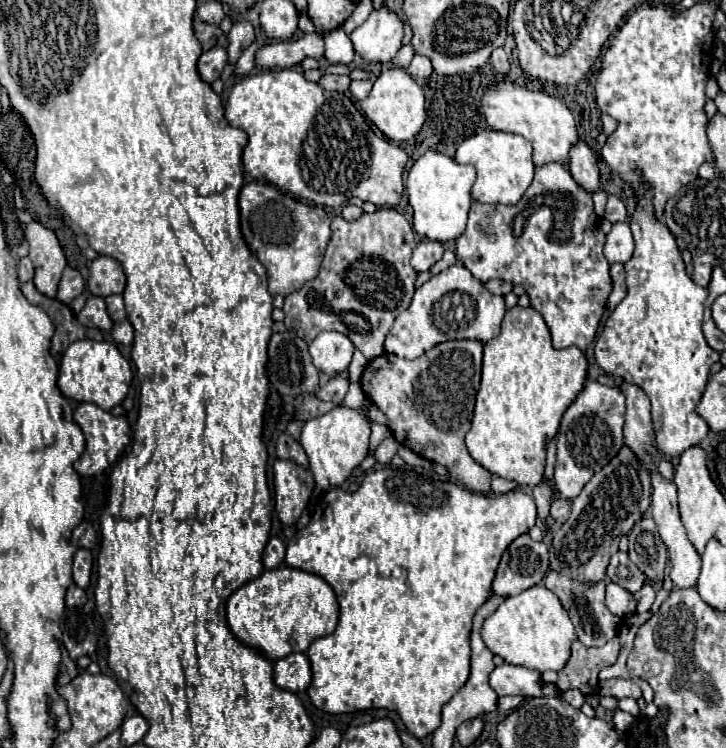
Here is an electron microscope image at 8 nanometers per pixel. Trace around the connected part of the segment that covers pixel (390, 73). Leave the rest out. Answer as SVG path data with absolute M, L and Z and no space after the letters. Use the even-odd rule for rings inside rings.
M389 68L381 72L375 80L369 96L361 102L367 120L371 120L389 140L393 142L407 142L411 140L423 126L427 112L425 112L425 96L417 82L403 70L403 68Z

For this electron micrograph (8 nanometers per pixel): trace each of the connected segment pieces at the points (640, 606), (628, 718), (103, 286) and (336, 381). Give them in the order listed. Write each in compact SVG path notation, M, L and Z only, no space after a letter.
M645 582L643 588L641 588L639 592L635 592L633 596L635 596L635 600L637 600L637 612L647 612L647 610L651 608L653 600L655 600L655 590L653 590L651 584Z
M617 710L615 716L613 716L613 724L615 724L619 730L623 730L623 732L625 732L627 728L631 728L633 722L635 722L635 718L633 718L631 714L627 714L627 712L621 712L621 710Z
M99 256L93 260L87 280L87 286L93 296L107 298L111 294L123 294L125 284L125 272L117 260L109 256Z
M333 376L323 388L319 388L315 394L321 398L321 400L331 400L333 404L341 404L345 394L349 390L349 380L343 378L343 376Z

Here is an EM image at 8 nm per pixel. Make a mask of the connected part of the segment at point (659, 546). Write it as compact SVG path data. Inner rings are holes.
M643 518L633 526L629 536L629 558L653 582L661 582L667 564L667 548L657 534L653 518Z

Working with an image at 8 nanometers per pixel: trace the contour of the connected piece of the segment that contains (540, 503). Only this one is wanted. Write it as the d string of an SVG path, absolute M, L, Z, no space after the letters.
M539 484L537 488L533 488L533 496L535 496L535 502L537 502L539 518L545 522L549 518L549 502L553 498L553 488L545 486L545 484Z

